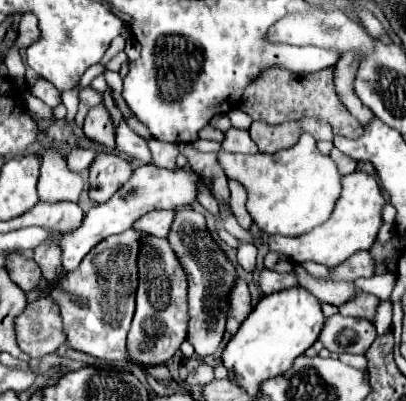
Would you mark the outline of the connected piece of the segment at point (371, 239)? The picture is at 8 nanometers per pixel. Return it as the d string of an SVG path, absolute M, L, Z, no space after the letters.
M357 169L355 173L345 175L343 193L341 193L331 217L323 225L311 229L309 233L297 235L297 237L271 235L269 237L271 251L287 255L293 263L315 261L315 263L321 263L321 265L327 265L327 267L337 267L345 259L349 259L355 251L371 249L371 245L375 243L375 237L377 237L377 233L383 225L381 211L383 211L385 203L387 201L383 197L383 191L379 189L375 177Z

